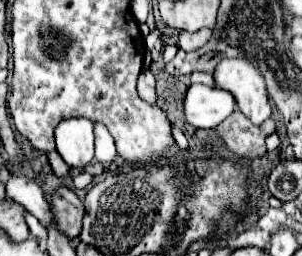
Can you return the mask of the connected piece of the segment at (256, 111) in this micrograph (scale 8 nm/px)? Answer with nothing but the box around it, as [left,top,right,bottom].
[215,59,271,125]

